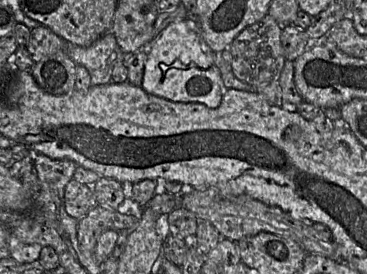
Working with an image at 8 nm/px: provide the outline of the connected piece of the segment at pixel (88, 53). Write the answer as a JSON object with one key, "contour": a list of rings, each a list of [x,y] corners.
{"contour":[[[111,30],[90,46],[68,44],[67,53],[77,65],[82,65],[89,71],[92,86],[112,82],[114,67],[124,64],[127,54],[120,48]]]}

